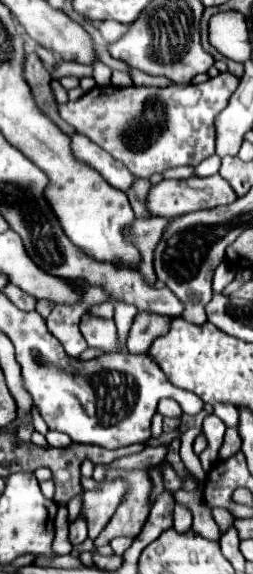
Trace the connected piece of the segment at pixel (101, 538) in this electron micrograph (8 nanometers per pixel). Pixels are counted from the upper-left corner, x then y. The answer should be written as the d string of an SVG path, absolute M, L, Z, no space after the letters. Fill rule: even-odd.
M122 471L122 473L110 473L106 479L122 477L128 481L128 501L118 507L110 523L104 527L104 531L94 539L94 545L106 545L118 535L138 535L146 517L148 517L148 495L152 489L152 483L148 479L148 471Z

